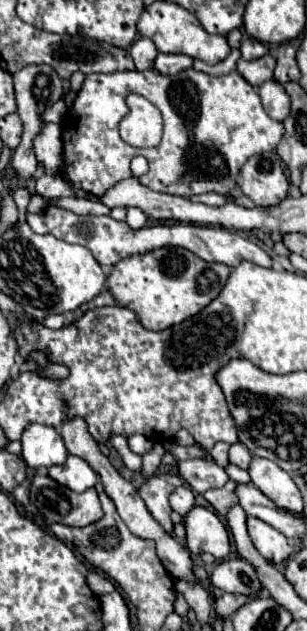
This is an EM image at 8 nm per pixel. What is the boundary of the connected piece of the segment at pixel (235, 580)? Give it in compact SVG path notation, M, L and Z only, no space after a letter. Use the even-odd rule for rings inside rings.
M239 556L219 562L211 572L211 582L215 588L221 588L223 592L237 592L237 594L245 594L251 590L255 592L261 584L255 568Z

